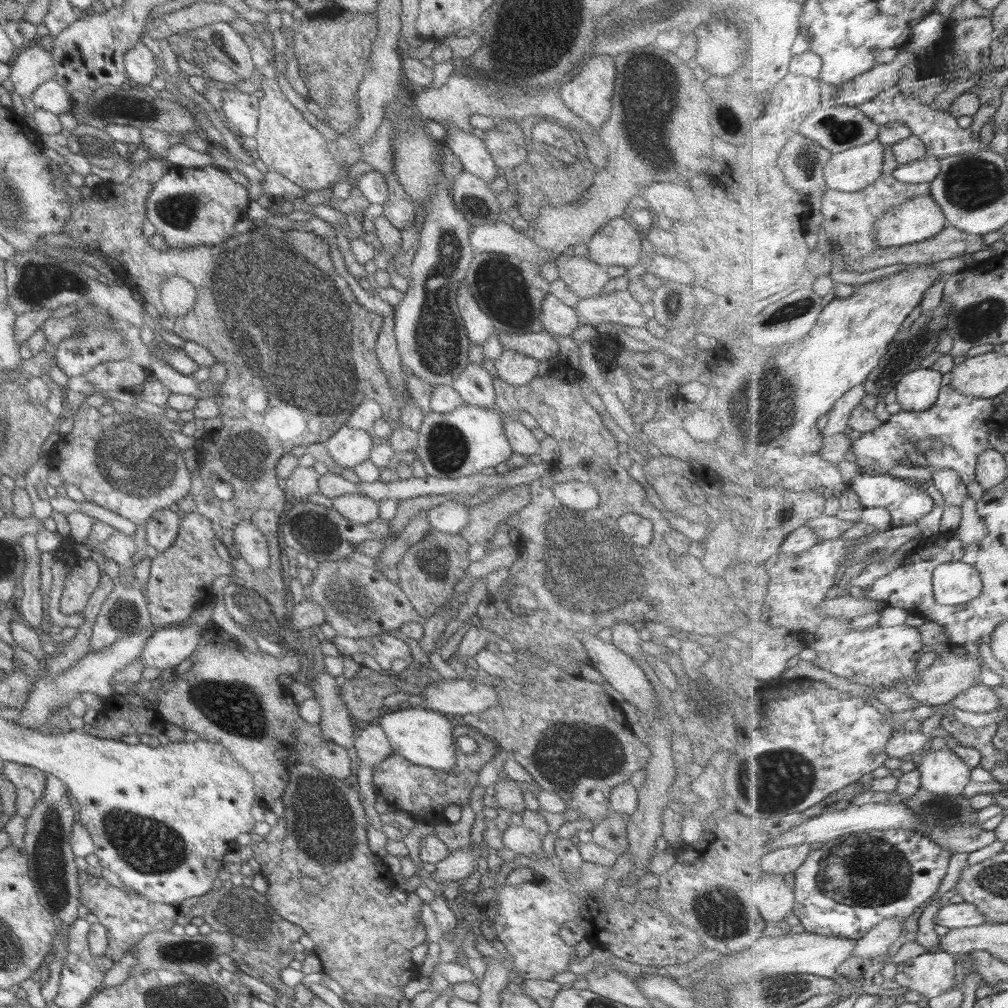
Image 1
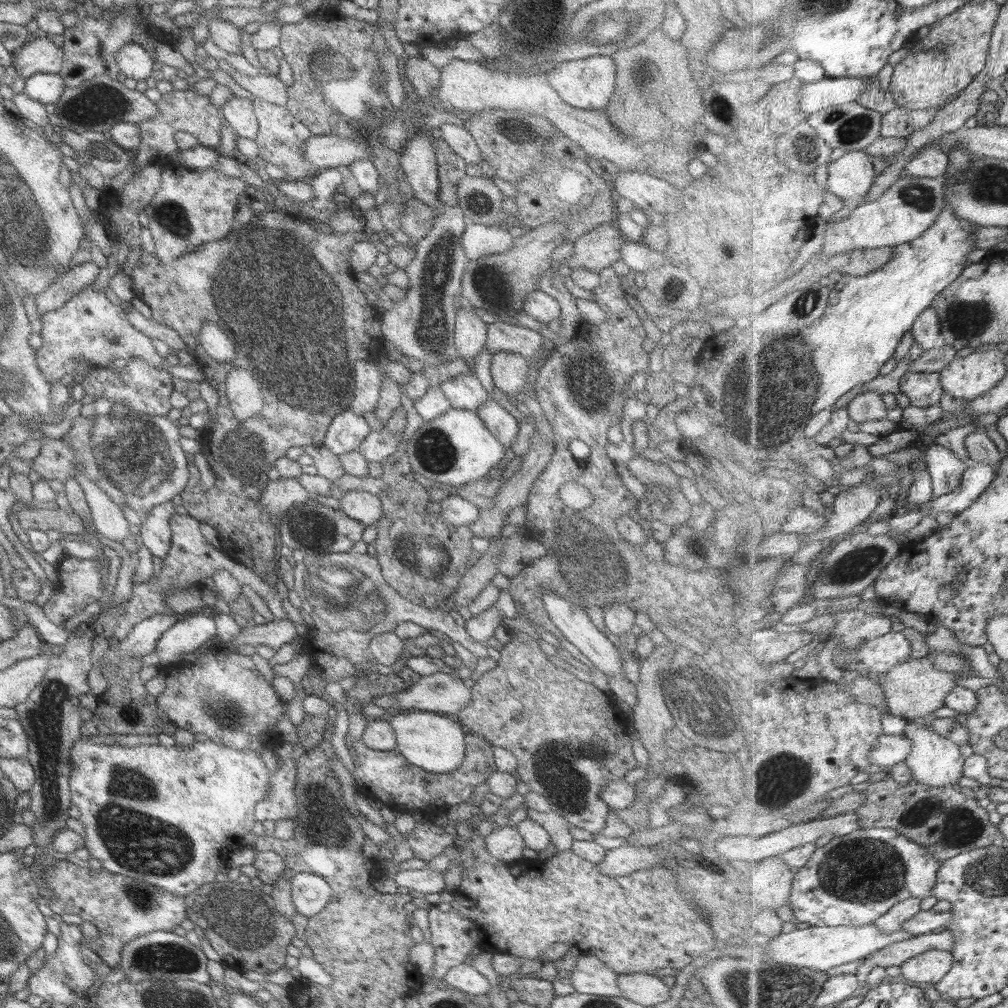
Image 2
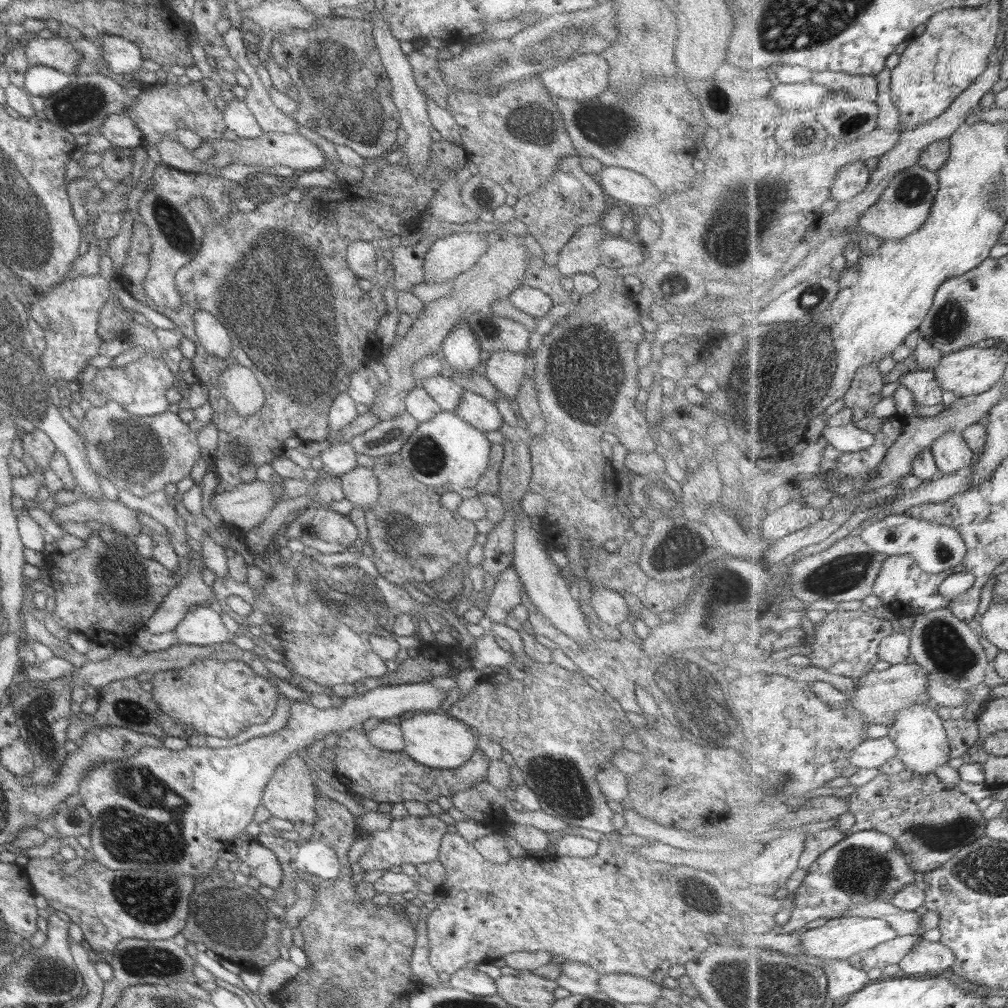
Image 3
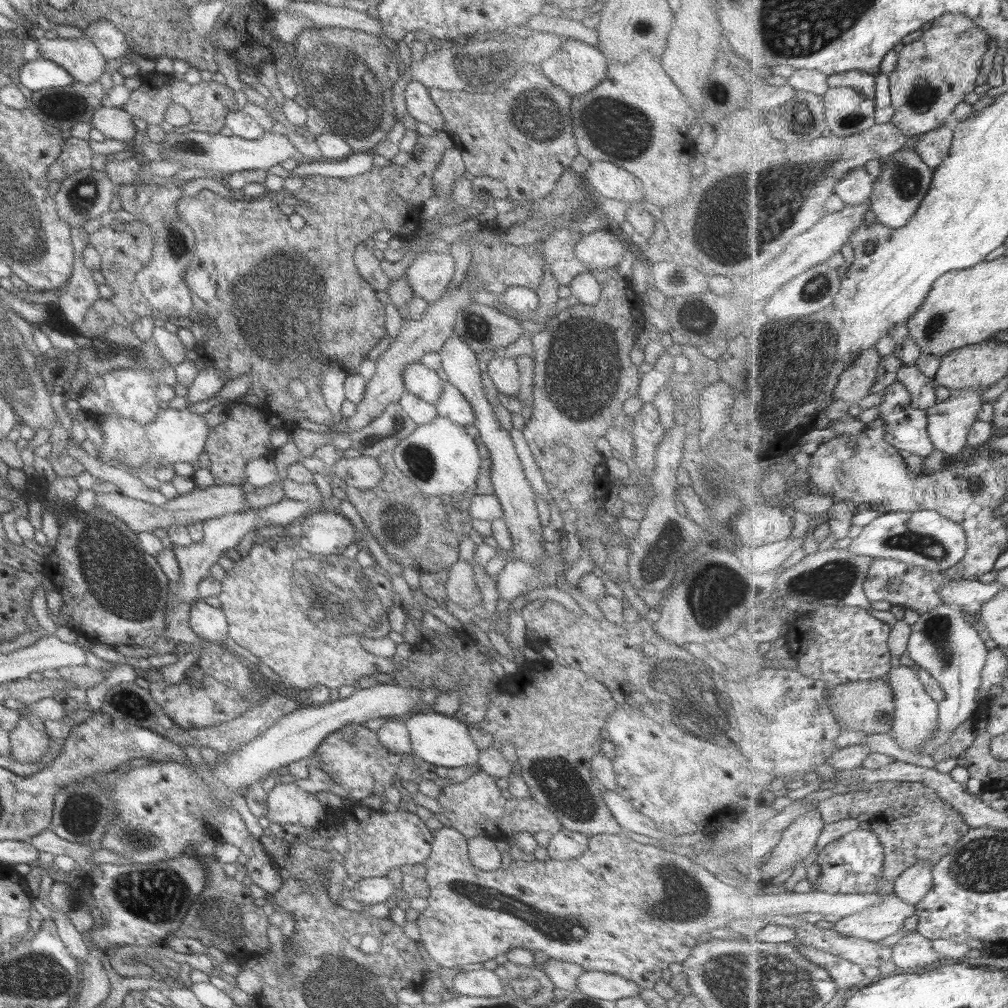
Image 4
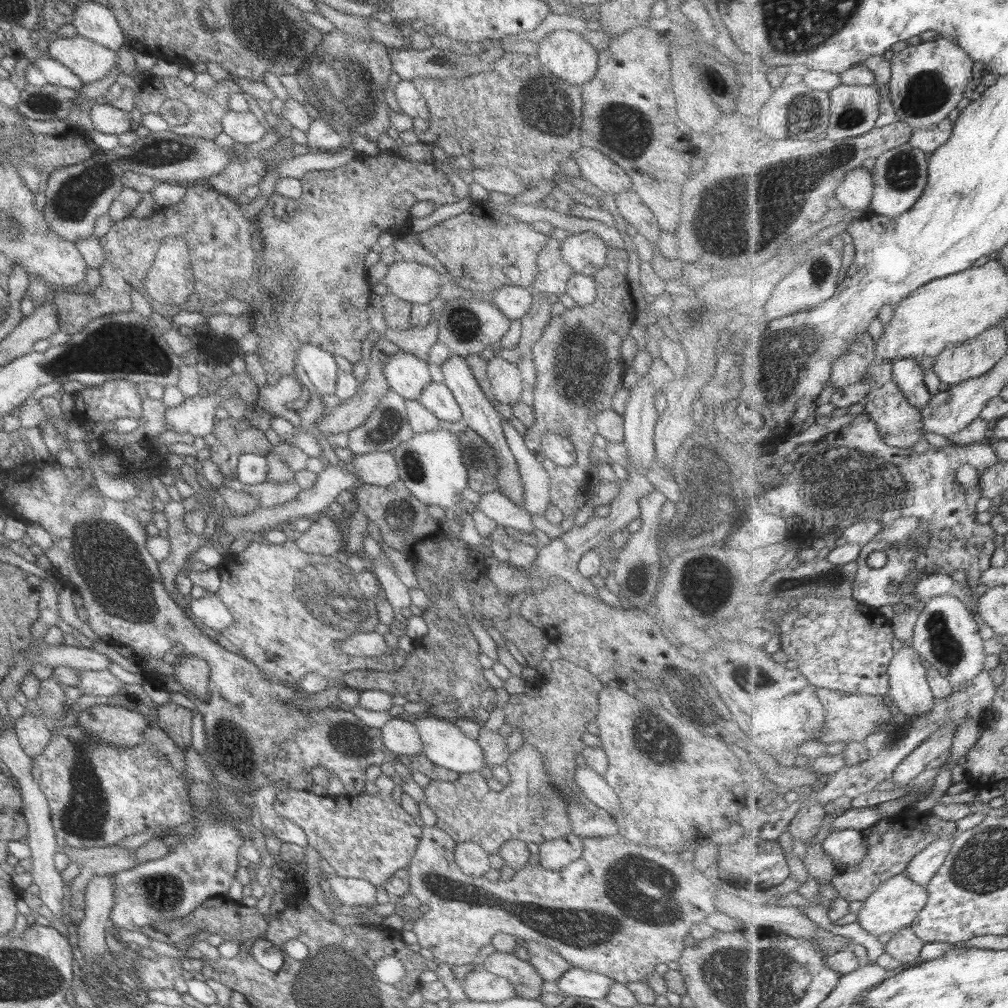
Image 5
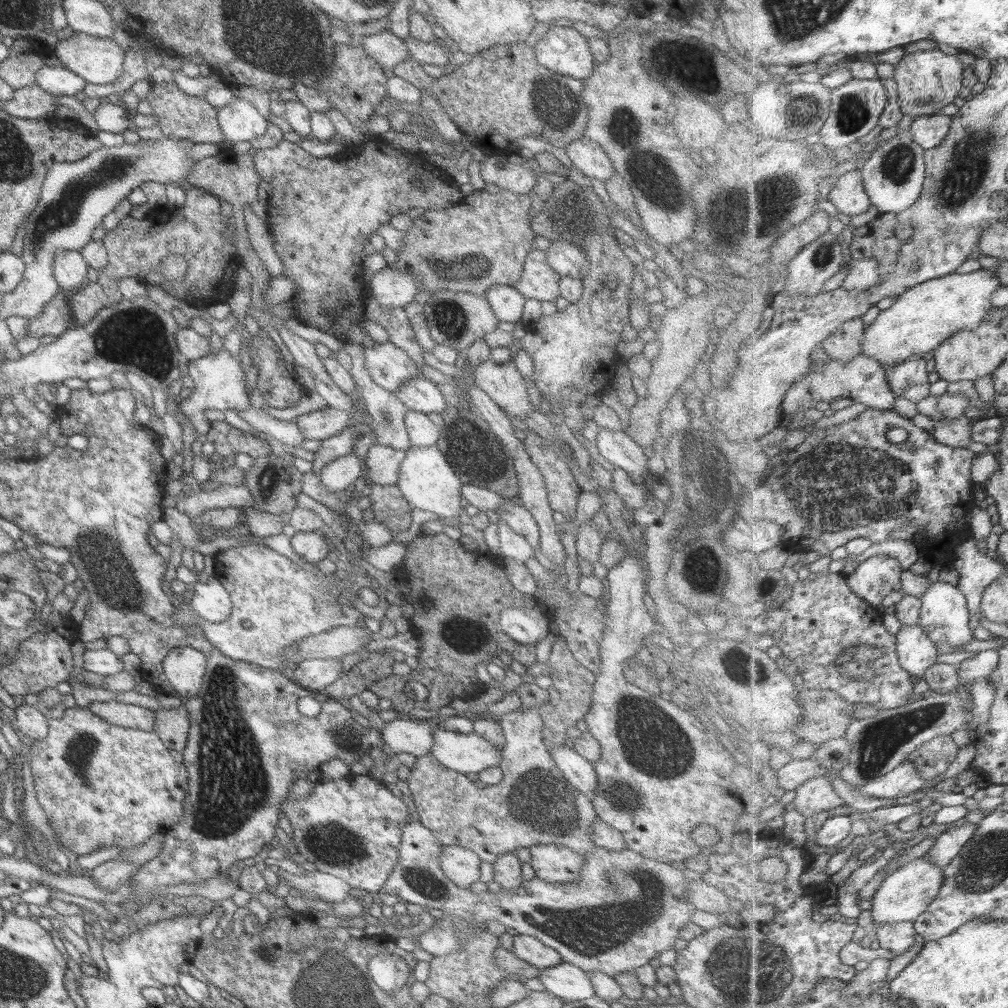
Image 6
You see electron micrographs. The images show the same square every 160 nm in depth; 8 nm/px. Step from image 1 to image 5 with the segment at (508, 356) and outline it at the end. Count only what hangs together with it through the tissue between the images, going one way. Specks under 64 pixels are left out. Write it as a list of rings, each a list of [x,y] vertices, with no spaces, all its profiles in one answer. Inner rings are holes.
[[[496,354],[486,362],[486,376],[498,403],[510,406],[519,401],[523,381],[515,363],[509,363]]]

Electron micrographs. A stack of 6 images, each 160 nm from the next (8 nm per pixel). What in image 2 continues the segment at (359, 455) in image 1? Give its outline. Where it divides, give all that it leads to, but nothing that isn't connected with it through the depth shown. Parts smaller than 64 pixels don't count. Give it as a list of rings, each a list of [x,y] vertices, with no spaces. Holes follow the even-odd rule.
[[[349,409],[336,414],[329,423],[322,446],[337,457],[358,449],[359,443],[370,433],[369,426],[361,416]]]

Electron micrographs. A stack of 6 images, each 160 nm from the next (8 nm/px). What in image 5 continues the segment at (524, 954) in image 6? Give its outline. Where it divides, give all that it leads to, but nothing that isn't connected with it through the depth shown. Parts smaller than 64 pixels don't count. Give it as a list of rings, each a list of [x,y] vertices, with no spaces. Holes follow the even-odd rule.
[[[525,942],[525,948],[529,955],[529,961],[527,962],[536,970],[536,973],[543,981],[555,983],[560,975],[572,967],[556,952],[540,944]]]

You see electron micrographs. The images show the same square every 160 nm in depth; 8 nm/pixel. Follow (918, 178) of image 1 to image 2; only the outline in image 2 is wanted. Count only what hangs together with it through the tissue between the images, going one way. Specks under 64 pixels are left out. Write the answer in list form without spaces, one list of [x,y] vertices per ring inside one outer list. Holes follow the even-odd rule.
[[[931,143],[921,147],[921,150],[906,164],[904,174],[913,177],[933,177],[943,179],[950,167],[950,158],[937,144]]]

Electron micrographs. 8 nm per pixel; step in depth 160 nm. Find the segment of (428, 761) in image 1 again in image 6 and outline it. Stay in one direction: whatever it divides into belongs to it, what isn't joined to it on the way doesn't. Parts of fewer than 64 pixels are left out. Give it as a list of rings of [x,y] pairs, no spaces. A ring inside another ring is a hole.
[[[434,722],[432,727],[432,745],[430,755],[445,769],[458,774],[478,774],[485,768],[493,768],[499,766],[500,751],[489,744],[482,736],[477,736],[476,733],[458,733],[455,731],[445,730],[437,727]]]

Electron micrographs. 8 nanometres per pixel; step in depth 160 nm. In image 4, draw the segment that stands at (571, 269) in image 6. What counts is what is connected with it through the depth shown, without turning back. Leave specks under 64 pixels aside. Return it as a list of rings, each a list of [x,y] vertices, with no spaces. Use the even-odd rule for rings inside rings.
[[[593,231],[583,233],[573,247],[573,254],[590,272],[614,270],[623,256],[624,245],[624,241],[610,231]]]

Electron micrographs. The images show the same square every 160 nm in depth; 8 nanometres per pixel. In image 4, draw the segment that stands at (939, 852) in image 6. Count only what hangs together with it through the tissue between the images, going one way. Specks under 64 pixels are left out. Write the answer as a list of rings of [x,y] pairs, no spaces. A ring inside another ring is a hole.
[[[923,861],[903,872],[894,882],[894,892],[901,900],[914,904],[915,907],[927,896],[933,888],[933,863]]]

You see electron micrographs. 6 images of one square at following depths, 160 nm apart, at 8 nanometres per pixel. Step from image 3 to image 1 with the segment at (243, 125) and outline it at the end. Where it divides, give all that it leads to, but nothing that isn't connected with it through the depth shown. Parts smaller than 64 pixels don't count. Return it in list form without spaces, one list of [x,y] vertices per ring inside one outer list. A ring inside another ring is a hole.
[[[222,89],[221,112],[231,130],[240,137],[255,137],[258,119],[258,104],[255,95],[239,89]]]

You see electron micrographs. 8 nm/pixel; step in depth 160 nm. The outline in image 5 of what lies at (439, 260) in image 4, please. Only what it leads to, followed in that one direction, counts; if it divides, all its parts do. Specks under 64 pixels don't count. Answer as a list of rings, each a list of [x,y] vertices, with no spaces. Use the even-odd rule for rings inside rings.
[[[410,260],[389,264],[381,282],[387,294],[411,305],[427,305],[438,296],[442,283],[435,269]]]

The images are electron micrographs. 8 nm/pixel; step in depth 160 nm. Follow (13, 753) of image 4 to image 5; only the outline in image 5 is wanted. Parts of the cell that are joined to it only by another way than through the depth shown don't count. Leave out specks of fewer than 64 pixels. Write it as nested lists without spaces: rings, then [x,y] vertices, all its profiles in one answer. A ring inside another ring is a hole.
[[[25,712],[12,720],[12,723],[22,751],[29,758],[41,754],[50,739],[49,723],[39,716],[31,716]]]

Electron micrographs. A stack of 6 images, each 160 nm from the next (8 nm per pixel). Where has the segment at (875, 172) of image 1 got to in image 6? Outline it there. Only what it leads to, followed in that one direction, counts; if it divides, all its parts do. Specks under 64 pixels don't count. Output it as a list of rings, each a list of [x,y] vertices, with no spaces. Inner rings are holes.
[[[860,170],[842,174],[832,185],[827,199],[843,214],[859,216],[871,208],[872,200],[866,191]]]

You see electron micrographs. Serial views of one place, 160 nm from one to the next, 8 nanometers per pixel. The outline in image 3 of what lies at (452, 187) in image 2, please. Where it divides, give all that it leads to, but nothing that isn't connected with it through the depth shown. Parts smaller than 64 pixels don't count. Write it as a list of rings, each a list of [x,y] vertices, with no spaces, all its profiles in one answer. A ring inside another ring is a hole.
[[[439,139],[432,141],[430,161],[420,174],[412,174],[406,165],[383,163],[381,171],[369,184],[343,180],[338,188],[333,189],[329,186],[305,187],[301,189],[299,202],[291,201],[286,195],[286,190],[273,191],[271,199],[259,202],[252,211],[231,212],[222,220],[214,220],[210,216],[208,206],[202,198],[187,200],[187,211],[191,211],[202,226],[203,236],[200,247],[191,260],[176,270],[174,285],[181,299],[181,306],[177,306],[177,310],[154,307],[142,291],[150,239],[147,235],[148,230],[141,222],[138,220],[131,222],[132,234],[127,258],[122,264],[120,275],[114,278],[119,287],[129,293],[136,302],[147,304],[167,317],[175,325],[175,330],[191,342],[195,342],[192,317],[197,310],[203,310],[217,318],[221,324],[224,324],[229,336],[232,348],[225,359],[214,359],[210,356],[208,362],[203,362],[201,354],[194,354],[190,359],[190,370],[193,375],[198,378],[201,385],[207,387],[207,402],[212,410],[210,413],[212,419],[209,422],[213,423],[217,430],[217,448],[211,463],[217,468],[229,464],[227,468],[231,476],[242,478],[216,480],[214,492],[225,492],[239,484],[253,482],[258,466],[270,463],[286,453],[283,441],[287,438],[297,437],[304,443],[321,443],[328,439],[328,408],[336,397],[335,394],[345,392],[350,375],[359,366],[378,360],[384,350],[382,338],[376,336],[379,330],[378,322],[384,314],[376,310],[367,292],[358,288],[357,276],[348,269],[344,259],[346,246],[354,241],[370,242],[373,239],[379,241],[381,238],[399,235],[407,228],[415,228],[415,224],[420,221],[419,214],[423,212],[440,185],[442,174],[456,173],[466,166],[466,163],[466,152],[461,146]],[[233,364],[248,368],[264,394],[264,403],[259,410],[247,417],[237,416],[216,388],[219,374]]]

